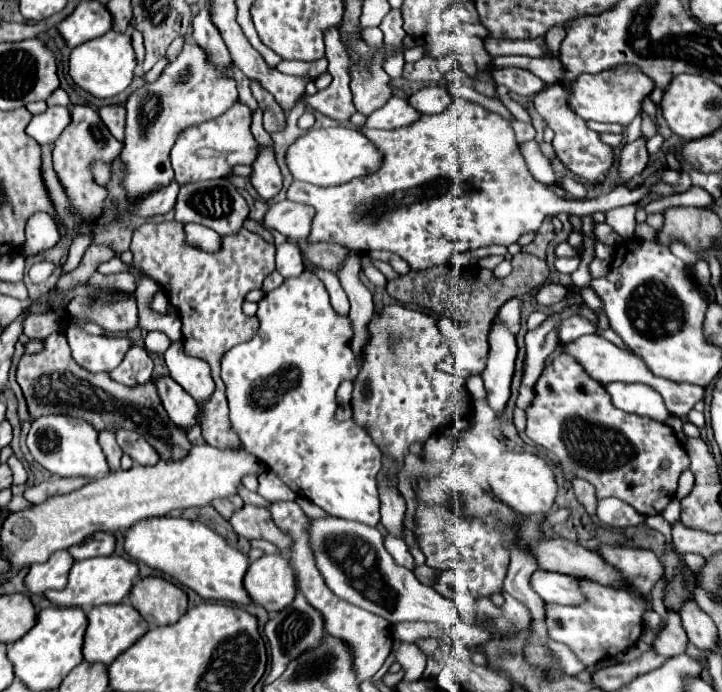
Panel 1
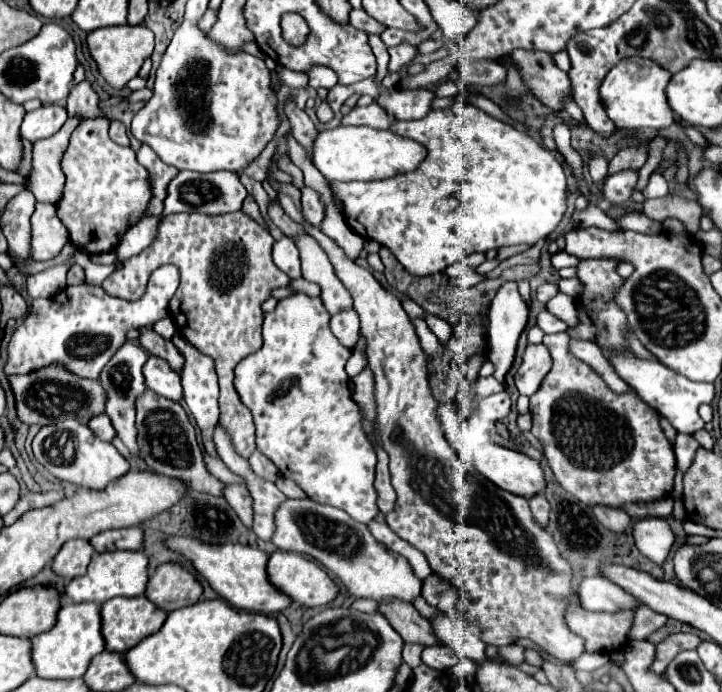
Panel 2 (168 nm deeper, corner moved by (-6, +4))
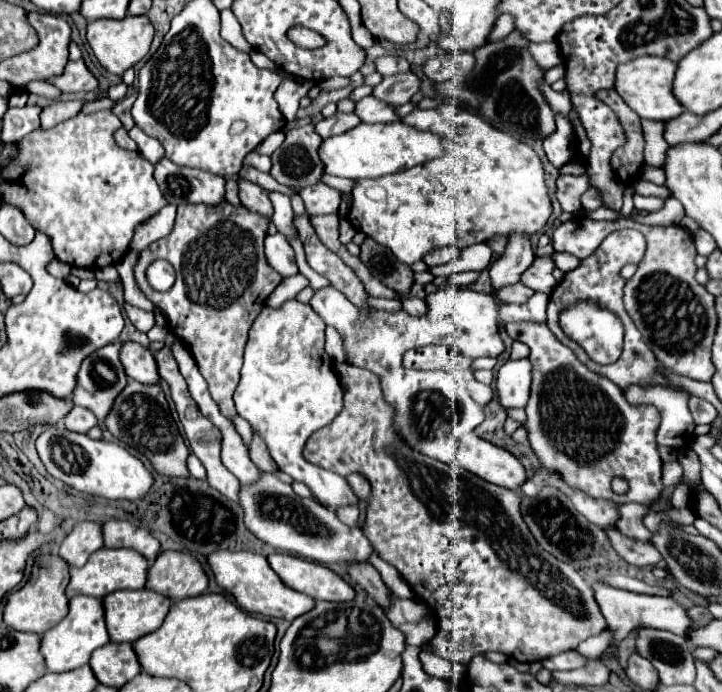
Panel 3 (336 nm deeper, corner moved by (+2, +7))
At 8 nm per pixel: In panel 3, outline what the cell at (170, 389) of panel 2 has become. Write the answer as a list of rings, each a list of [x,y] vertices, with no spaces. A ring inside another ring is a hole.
[[[133,341],[121,343],[121,363],[123,363],[127,377],[147,383],[147,385],[159,383],[155,357],[147,347],[133,343]]]

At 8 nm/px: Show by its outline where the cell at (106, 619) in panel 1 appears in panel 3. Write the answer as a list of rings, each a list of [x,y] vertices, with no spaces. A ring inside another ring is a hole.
[[[139,589],[139,591],[115,591],[103,597],[103,607],[105,607],[105,619],[107,619],[107,629],[111,635],[113,643],[135,643],[139,637],[153,633],[155,629],[161,627],[163,619],[167,617],[173,601],[149,591],[149,589]]]

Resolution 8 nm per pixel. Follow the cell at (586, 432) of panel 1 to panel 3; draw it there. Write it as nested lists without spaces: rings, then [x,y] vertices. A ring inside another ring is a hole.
[[[509,323],[505,331],[531,351],[533,385],[525,407],[525,429],[539,461],[555,469],[567,485],[591,497],[611,499],[615,503],[635,501],[643,505],[657,499],[663,491],[661,457],[655,443],[657,409],[627,405],[623,391],[617,389],[613,381],[585,369],[573,351],[549,333],[545,323]],[[615,477],[627,479],[629,491],[625,495],[613,493],[611,481]]]

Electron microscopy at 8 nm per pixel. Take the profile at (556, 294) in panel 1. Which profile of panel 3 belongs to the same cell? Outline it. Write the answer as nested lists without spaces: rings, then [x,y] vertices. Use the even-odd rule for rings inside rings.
[[[515,283],[507,285],[505,289],[493,289],[491,295],[495,295],[501,303],[525,303],[533,295],[533,289],[525,287],[523,283]]]

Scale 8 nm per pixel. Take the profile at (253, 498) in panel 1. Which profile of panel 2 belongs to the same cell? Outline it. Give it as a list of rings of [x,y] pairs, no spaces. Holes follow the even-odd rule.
[[[179,332],[171,338],[171,342],[175,344],[175,348],[179,350],[179,354],[185,358],[183,368],[181,368],[181,380],[183,380],[183,394],[185,394],[185,402],[191,410],[191,414],[197,420],[197,426],[201,428],[201,436],[203,436],[203,446],[207,450],[209,456],[219,458],[217,446],[213,442],[213,432],[219,424],[219,384],[217,384],[217,372],[215,372],[215,362],[211,356],[199,352],[189,340],[185,340],[185,336],[181,336]]]

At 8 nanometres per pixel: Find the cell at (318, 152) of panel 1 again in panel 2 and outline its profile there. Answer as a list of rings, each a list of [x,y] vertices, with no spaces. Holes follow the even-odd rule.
[[[337,126],[321,130],[313,142],[313,164],[329,180],[381,180],[401,172],[411,172],[425,156],[421,144],[395,136],[389,130],[373,130],[369,126]]]

